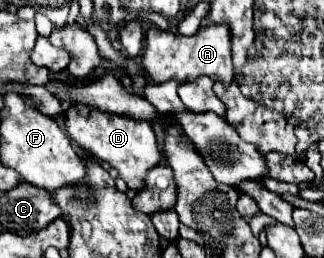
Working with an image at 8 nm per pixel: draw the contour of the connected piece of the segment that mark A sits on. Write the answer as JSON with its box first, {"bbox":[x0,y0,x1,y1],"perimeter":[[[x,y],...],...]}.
{"bbox":[141,26,233,86],"perimeter":[[[157,26],[145,32],[145,46],[141,52],[143,70],[157,84],[177,78],[179,82],[193,82],[199,76],[209,76],[211,80],[219,80],[225,86],[233,82],[233,64],[229,54],[229,28],[227,26],[207,26],[201,28],[195,36],[185,38],[177,32],[159,30]]]}

